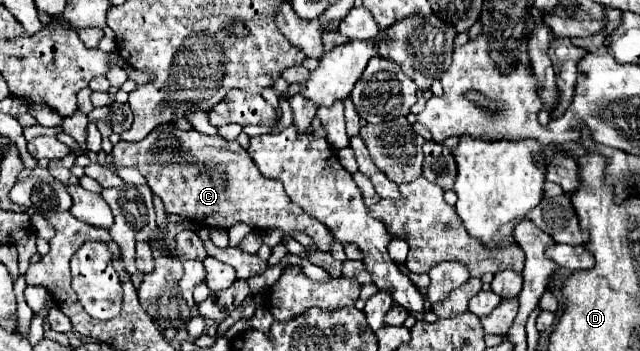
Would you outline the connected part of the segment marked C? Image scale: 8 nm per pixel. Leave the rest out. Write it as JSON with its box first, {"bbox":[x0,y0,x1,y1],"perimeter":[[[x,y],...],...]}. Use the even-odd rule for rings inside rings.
{"bbox":[113,125,333,251],"perimeter":[[[159,125],[139,143],[113,145],[113,161],[115,169],[137,169],[147,179],[151,191],[163,199],[169,213],[225,231],[237,223],[245,223],[259,233],[277,229],[283,233],[283,243],[293,233],[305,231],[319,251],[331,251],[333,235],[329,229],[313,221],[313,217],[305,217],[301,207],[289,201],[281,183],[261,177],[257,165],[237,141],[227,141],[221,135],[203,135],[193,129],[179,131],[175,125]]]}

